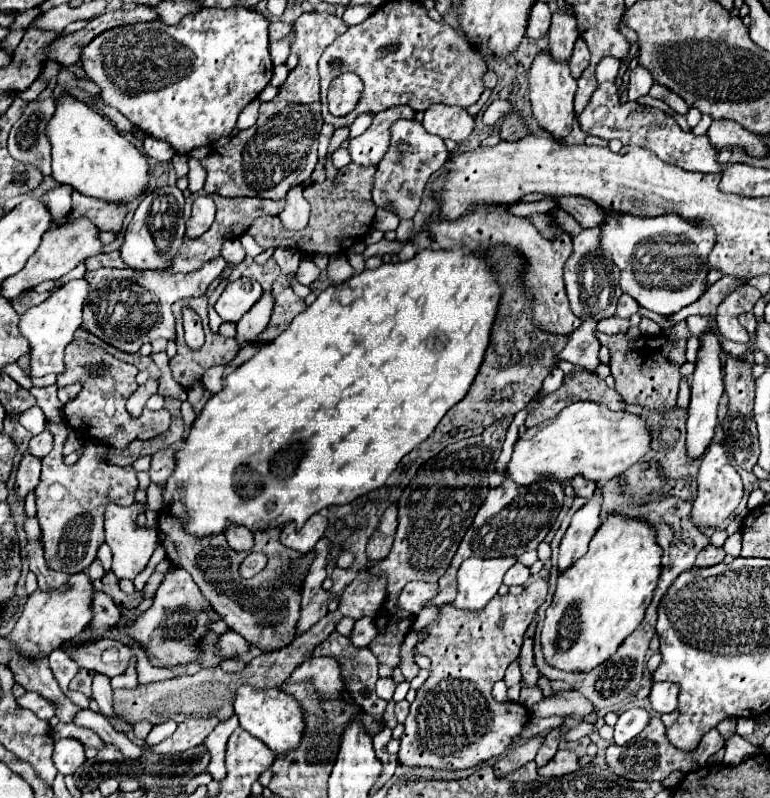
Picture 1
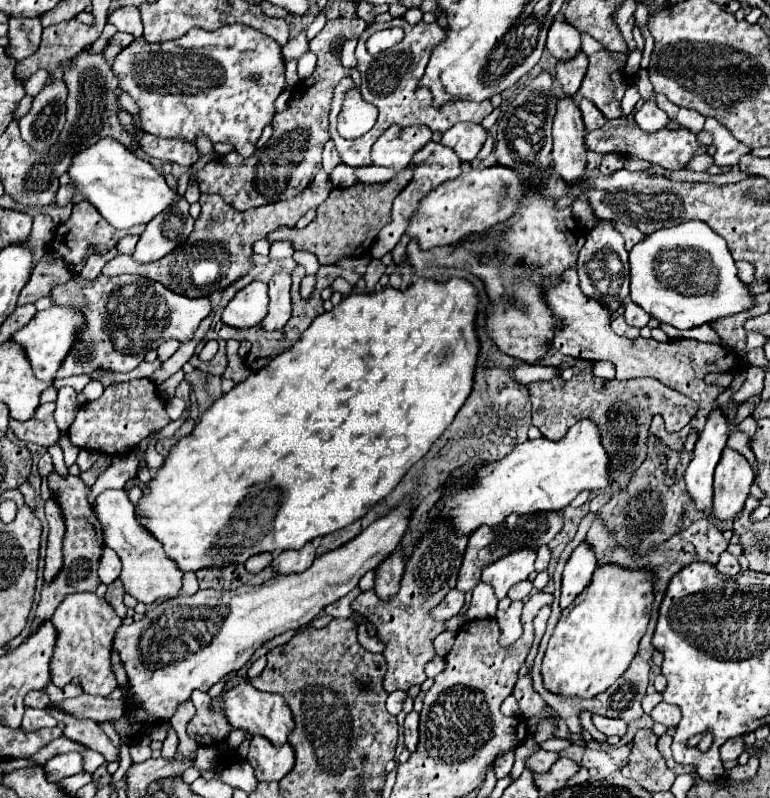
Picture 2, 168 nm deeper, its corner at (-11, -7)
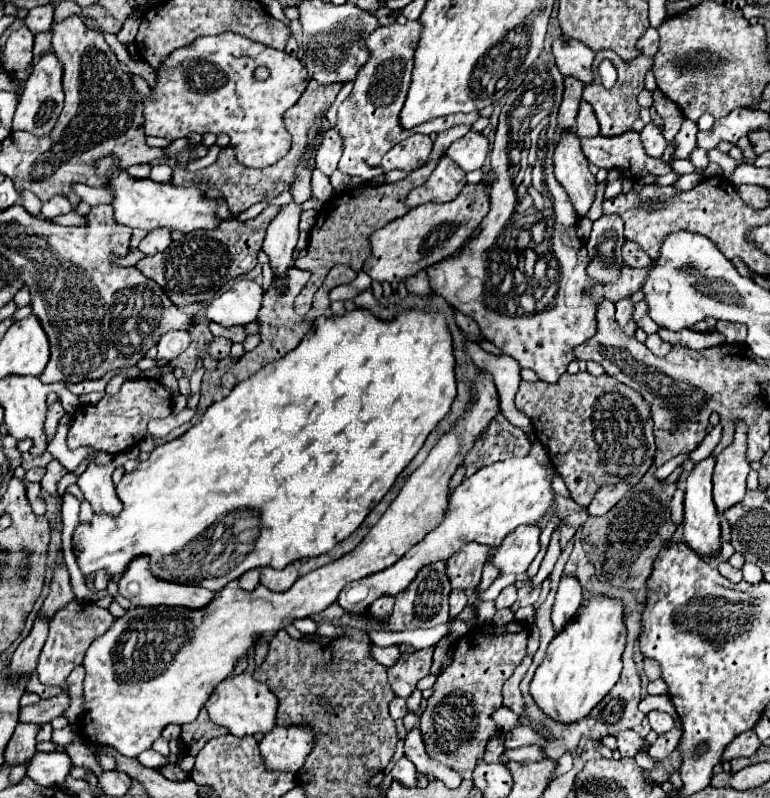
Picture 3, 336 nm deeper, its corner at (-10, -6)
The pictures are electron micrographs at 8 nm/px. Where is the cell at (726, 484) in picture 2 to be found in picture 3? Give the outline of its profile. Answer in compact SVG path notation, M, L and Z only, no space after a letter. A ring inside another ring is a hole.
M739 424L733 444L727 446L721 454L717 454L717 464L713 472L713 500L719 514L741 502L747 492L749 462L745 458L745 440L747 428L745 424Z

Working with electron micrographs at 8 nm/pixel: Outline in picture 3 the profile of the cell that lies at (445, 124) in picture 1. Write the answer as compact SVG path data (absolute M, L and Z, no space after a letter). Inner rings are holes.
M469 130L463 138L455 140L449 146L447 156L451 160L455 160L465 172L471 172L471 170L477 170L483 166L487 152L489 152L489 140L483 134Z

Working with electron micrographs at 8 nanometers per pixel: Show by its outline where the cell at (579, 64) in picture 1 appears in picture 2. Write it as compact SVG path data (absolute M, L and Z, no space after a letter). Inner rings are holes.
M606 49L592 53L588 59L590 59L590 65L588 65L588 73L582 81L582 87L578 91L580 97L586 97L588 101L592 101L606 119L620 117L622 109L620 109L620 101L614 95L614 85L610 81L610 73L622 71L624 63L616 61L612 57L612 53Z

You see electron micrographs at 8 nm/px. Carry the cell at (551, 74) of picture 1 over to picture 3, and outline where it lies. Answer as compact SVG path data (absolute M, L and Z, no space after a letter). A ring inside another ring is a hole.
M573 130L569 134L559 134L559 142L555 148L555 178L565 188L567 196L571 198L577 216L585 216L585 212L591 208L595 198L595 176L589 172L589 162L585 154L581 154L579 138Z

